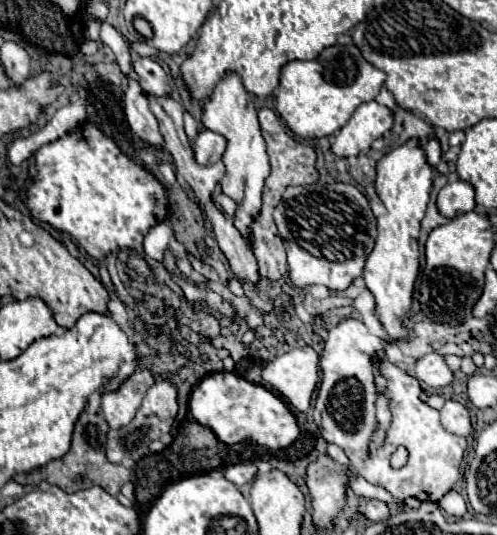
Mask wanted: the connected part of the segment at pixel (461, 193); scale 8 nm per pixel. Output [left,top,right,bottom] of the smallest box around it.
[437,180,475,218]

